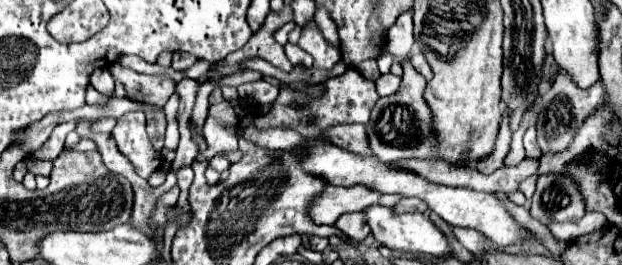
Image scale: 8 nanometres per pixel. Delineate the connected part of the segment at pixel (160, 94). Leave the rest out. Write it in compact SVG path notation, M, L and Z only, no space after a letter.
M119 62L110 65L109 70L117 81L125 85L125 91L129 97L143 103L165 107L167 99L175 91L175 81L169 75L143 75L119 65Z

